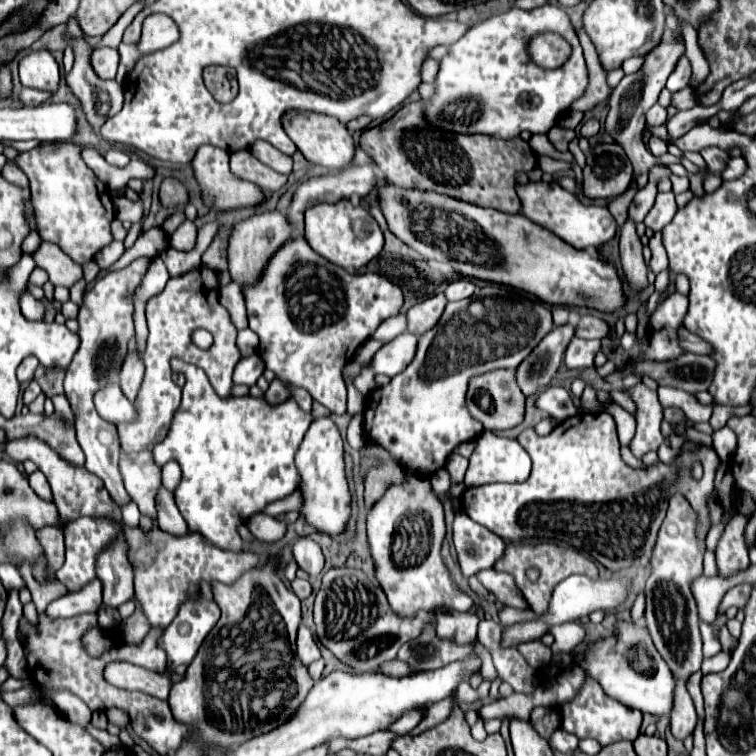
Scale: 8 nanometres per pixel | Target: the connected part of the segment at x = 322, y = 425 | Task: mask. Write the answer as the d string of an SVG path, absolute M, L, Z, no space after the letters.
M315 418L295 454L295 466L299 470L299 490L303 504L299 514L309 526L327 536L339 536L351 518L351 490L345 476L343 440L331 418Z

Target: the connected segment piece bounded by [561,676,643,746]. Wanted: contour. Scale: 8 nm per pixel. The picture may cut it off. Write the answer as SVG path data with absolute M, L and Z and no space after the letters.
M587 676L585 686L581 688L581 692L567 704L561 706L561 728L577 734L581 740L583 738L595 738L601 742L601 746L619 742L619 740L635 740L639 736L639 728L643 722L643 714L639 710L627 708L621 702L609 698L603 694L601 686L597 686L597 682L593 682L593 678Z

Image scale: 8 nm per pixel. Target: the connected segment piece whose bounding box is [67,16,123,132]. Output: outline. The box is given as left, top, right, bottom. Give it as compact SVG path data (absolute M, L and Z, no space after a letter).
M73 16L69 18L69 32L67 32L67 34L71 36L71 42L69 42L69 44L71 44L73 50L75 50L75 66L73 66L73 70L67 74L67 86L69 86L71 92L79 98L87 122L89 122L91 128L97 132L97 130L107 122L107 118L115 116L115 114L123 108L123 86L117 84L115 80L101 82L101 78L97 78L97 76L93 74L93 68L89 66L91 48L89 48L89 44L87 44L85 40L81 40L83 34L81 34L81 30L79 30L79 26L77 26L77 22L75 22Z

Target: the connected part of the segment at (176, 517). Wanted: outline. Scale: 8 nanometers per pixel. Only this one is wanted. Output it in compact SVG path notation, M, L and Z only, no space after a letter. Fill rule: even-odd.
M161 488L159 494L157 494L157 510L159 510L157 524L163 532L167 532L171 536L177 536L177 538L189 534L187 522L181 518L181 512L177 510L173 494L165 488Z

